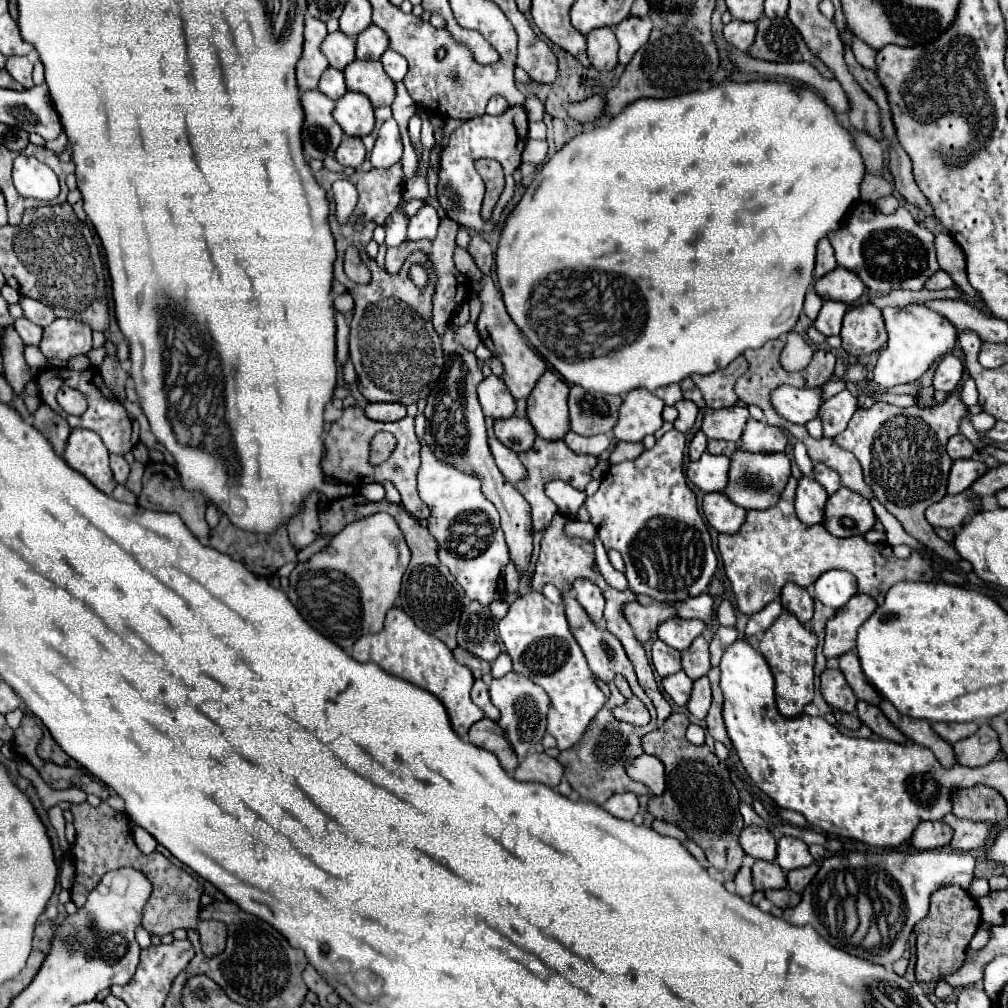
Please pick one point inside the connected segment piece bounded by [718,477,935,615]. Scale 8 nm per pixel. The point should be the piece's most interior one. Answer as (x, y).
(773, 547)

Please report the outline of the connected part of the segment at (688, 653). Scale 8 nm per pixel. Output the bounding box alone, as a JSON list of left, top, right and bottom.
[681,637,711,681]

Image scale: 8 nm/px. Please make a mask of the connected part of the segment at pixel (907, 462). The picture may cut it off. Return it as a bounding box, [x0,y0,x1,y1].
[835,391,995,563]

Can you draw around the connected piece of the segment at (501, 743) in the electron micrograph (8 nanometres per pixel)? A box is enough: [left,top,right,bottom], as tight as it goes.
[469,717,519,773]

